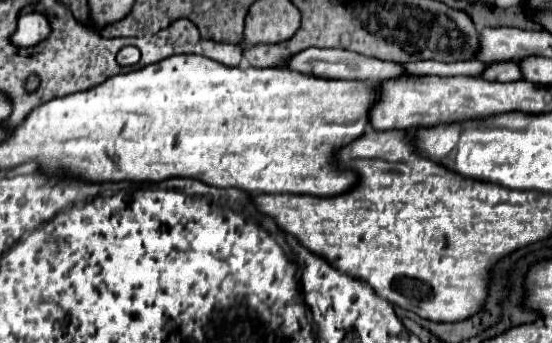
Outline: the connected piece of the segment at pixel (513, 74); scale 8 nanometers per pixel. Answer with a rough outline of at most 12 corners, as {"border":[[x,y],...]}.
{"border":[[497,62],[485,70],[491,82],[523,80],[515,62]]}

